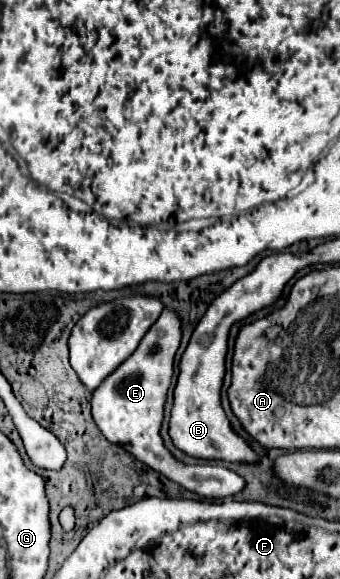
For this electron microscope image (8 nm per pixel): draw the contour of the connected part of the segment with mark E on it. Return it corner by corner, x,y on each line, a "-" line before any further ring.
163,310
155,326
145,334
139,348
131,358
127,358
109,378
105,378
103,386
93,392
91,414
101,430
101,434
111,442
123,446
129,454
133,454
139,462
147,464
155,472
165,478
177,482
179,486
203,496
203,498
227,498
237,494
245,480
229,468
211,466
211,464
185,464
177,460
163,444
161,424
163,410
167,400
167,390
171,386
173,376
173,358
181,342
181,322
171,310

